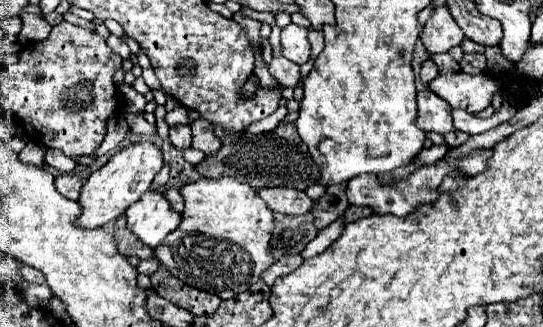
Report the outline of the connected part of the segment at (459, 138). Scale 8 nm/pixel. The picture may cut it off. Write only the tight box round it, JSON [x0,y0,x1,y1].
[442,130,470,148]

